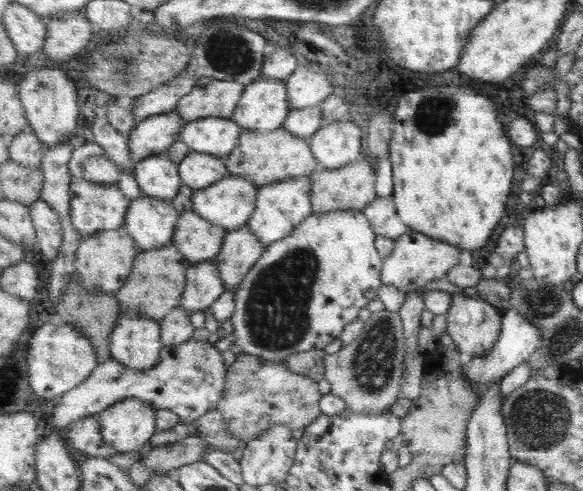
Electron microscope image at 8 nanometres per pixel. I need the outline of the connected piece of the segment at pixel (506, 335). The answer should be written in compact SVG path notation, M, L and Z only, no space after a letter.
M510 308L505 313L502 320L501 337L498 338L496 348L482 356L482 358L467 359L464 361L464 377L469 380L472 387L481 392L483 384L491 384L491 382L500 382L506 374L510 374L516 366L529 361L530 356L542 346L542 331L540 327L536 327L534 323L526 320L524 315L520 315L514 308Z

